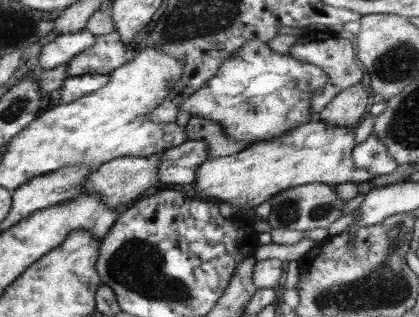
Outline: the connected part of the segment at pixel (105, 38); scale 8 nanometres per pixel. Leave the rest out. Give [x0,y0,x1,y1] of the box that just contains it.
[67,31,131,76]

